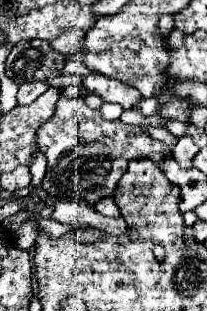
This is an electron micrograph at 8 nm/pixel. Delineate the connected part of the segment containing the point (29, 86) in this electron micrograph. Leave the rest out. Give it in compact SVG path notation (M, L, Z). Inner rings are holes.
M36 81L36 83L24 83L18 89L18 105L28 105L36 101L50 85L46 81Z

